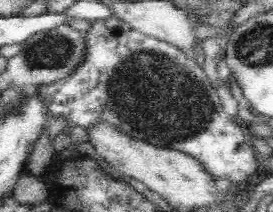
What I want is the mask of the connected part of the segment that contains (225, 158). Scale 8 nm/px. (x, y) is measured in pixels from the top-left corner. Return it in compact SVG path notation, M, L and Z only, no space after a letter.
M115 16L103 22L93 23L93 28L87 34L87 41L89 41L89 54L85 58L85 62L69 76L69 78L58 79L49 84L49 86L41 86L32 89L36 93L36 100L40 102L42 111L50 117L66 117L76 125L81 126L89 131L95 129L98 125L109 125L113 127L113 131L129 137L131 139L143 142L147 145L155 146L156 148L165 148L168 150L177 150L178 152L190 155L191 157L199 160L204 166L208 167L210 172L215 173L218 180L228 179L233 184L243 184L247 181L247 177L257 170L257 162L255 160L255 148L249 147L247 144L247 130L245 124L241 123L238 119L231 118L223 110L221 101L218 98L217 89L213 88L213 82L209 81L209 74L197 64L194 57L190 53L185 53L176 46L169 43L157 40L154 36L141 34L138 30L133 29L128 22Z

